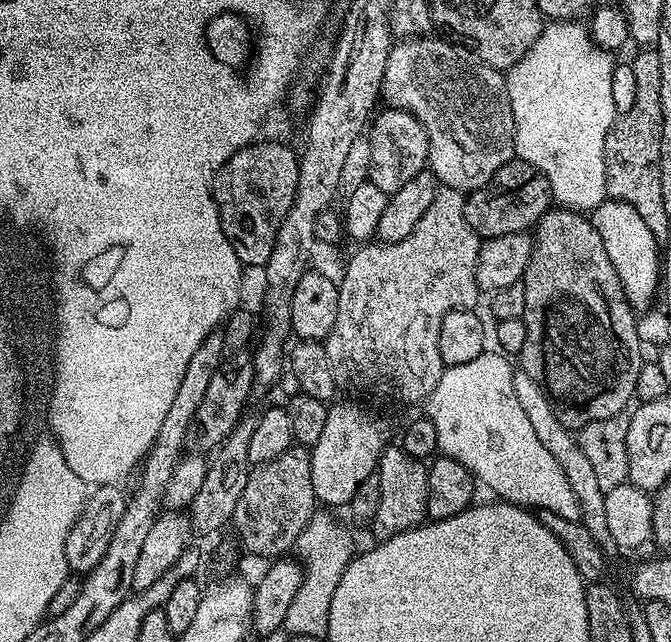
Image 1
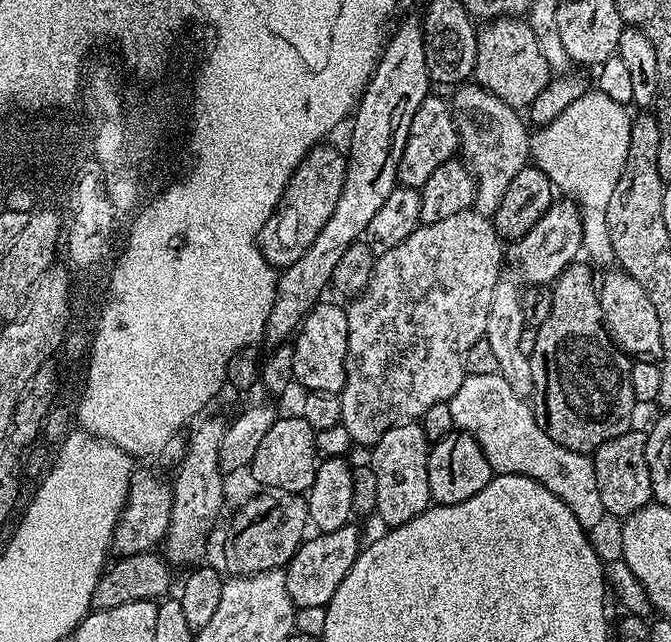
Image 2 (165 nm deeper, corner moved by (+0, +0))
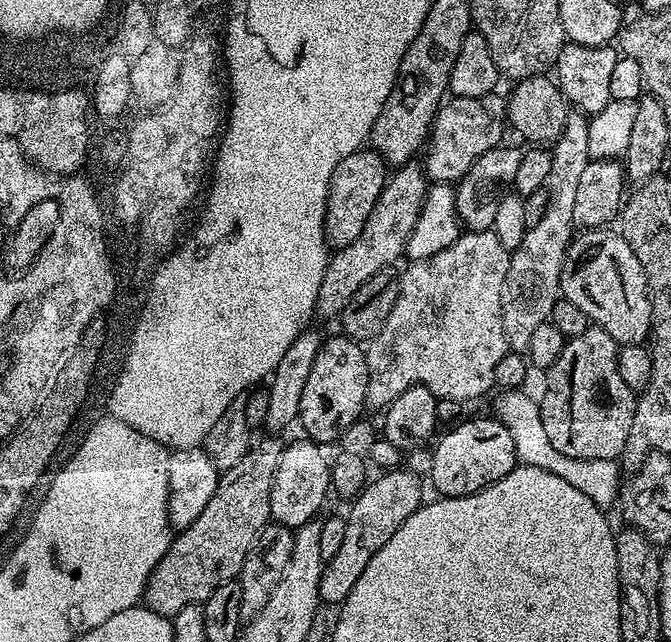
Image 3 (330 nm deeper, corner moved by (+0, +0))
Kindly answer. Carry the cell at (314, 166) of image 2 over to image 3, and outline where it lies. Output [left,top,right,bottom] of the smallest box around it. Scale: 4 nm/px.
[324,150,386,249]

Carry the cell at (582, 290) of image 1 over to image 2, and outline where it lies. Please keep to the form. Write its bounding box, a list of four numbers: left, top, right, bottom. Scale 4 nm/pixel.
[532,262,638,453]

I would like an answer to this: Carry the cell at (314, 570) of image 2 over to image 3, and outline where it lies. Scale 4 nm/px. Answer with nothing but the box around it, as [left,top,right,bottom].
[320,470,425,606]

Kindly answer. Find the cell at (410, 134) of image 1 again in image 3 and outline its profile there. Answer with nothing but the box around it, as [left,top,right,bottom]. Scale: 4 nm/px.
[422,94,506,182]

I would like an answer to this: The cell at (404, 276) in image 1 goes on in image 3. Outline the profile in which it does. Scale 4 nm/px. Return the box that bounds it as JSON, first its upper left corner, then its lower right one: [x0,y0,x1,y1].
[366,230,510,410]

